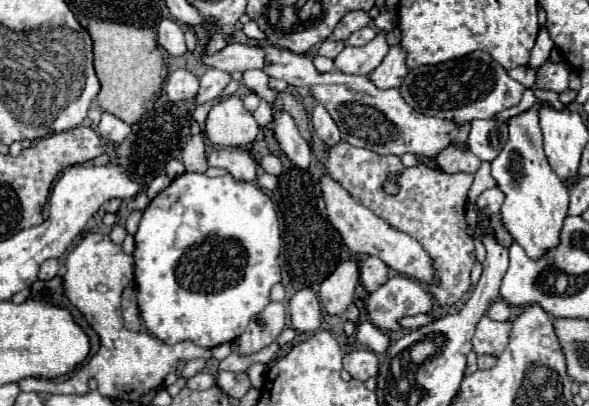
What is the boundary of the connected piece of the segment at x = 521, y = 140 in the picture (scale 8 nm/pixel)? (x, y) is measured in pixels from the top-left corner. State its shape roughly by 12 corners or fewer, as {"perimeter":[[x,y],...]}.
{"perimeter":[[539,105],[491,161],[503,223],[531,259],[559,245],[569,189],[543,153]]}

